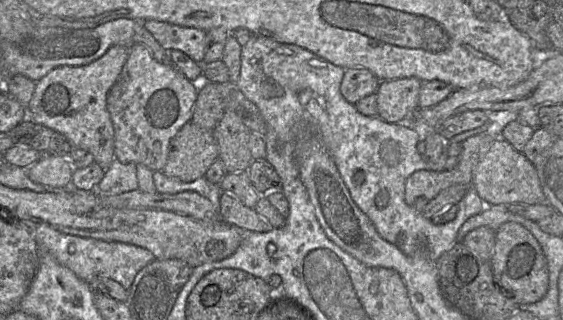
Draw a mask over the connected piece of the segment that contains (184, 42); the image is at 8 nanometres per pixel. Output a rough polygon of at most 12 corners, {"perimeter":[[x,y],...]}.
{"perimeter":[[156,20],[141,24],[166,51],[203,63],[207,32]]}

